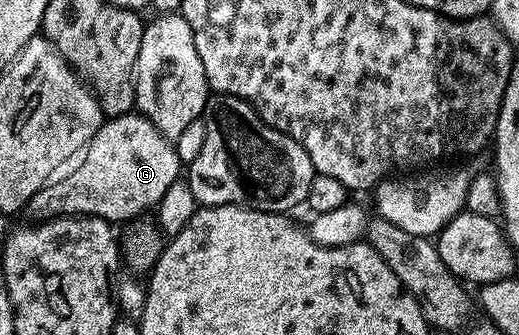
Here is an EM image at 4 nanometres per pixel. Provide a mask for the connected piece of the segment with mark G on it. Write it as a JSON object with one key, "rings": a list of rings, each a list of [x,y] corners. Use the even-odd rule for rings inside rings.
{"rings":[[[138,113],[117,115],[103,122],[75,165],[64,179],[56,178],[33,193],[25,208],[32,220],[95,215],[112,225],[126,224],[142,216],[139,215],[142,211],[150,212],[165,197],[166,190],[181,177],[181,164],[172,140],[166,139]]]}

